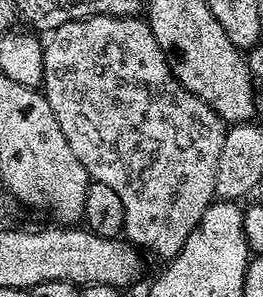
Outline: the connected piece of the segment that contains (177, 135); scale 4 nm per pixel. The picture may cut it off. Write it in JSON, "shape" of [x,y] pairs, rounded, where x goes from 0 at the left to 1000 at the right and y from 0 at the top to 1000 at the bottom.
{"shape":[[[342,54],[319,67],[247,74],[175,111],[163,135],[163,205],[171,249],[156,296],[217,397],[217,424],[232,424],[262,492],[278,492],[278,519],[293,519],[308,559],[323,559],[335,596],[365,620],[422,630],[445,667],[460,667],[460,694],[475,694],[468,795],[548,852],[578,848],[582,859],[608,862],[620,882],[650,879],[703,828],[749,747],[764,747],[764,721],[779,721],[787,697],[821,670],[825,545],[840,535],[840,492],[856,478],[867,421],[795,354],[764,343],[749,316],[688,290],[688,276],[650,242],[635,189],[612,182],[612,155],[597,155],[597,128],[582,128],[582,101],[555,64],[510,54]]]}

